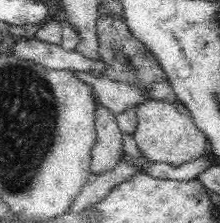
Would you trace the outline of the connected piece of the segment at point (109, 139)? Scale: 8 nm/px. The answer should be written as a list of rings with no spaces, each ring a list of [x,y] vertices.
[[[94,88],[91,93],[95,102],[96,146],[90,152],[90,174],[114,167],[121,160],[119,154],[122,152],[122,132],[116,115],[100,102]]]

